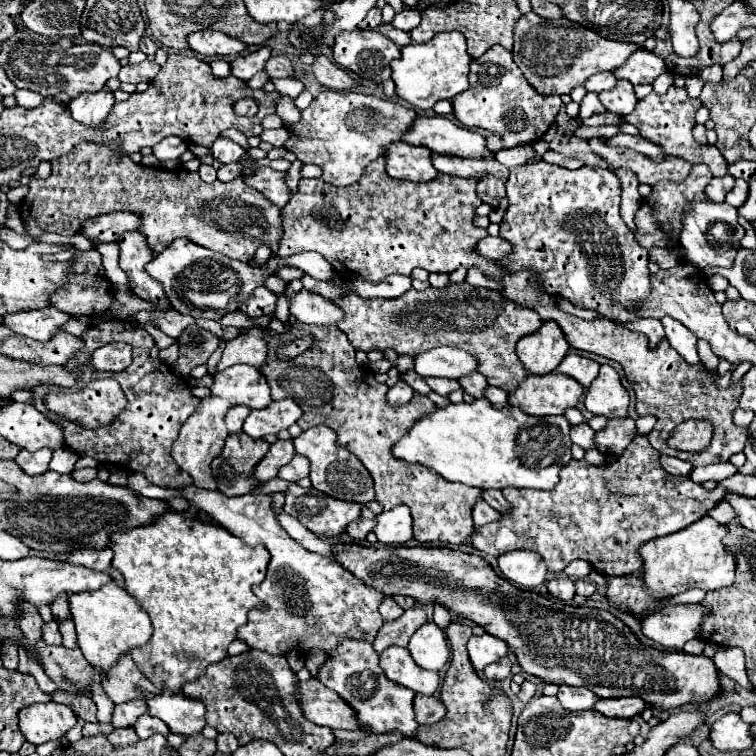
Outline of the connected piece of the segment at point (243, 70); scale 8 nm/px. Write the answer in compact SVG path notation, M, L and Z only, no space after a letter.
M262 47L254 53L248 53L248 55L240 55L232 61L232 75L238 77L238 79L250 79L254 77L258 71L264 69L266 61L270 59L272 51L268 47Z

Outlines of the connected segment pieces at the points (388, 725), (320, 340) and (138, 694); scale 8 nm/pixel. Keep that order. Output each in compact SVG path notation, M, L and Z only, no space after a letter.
M346 639L340 647L332 651L332 655L320 667L318 681L322 681L328 689L336 691L358 713L358 721L366 725L368 731L386 733L398 729L404 737L416 739L418 723L414 721L412 711L414 693L384 677L384 671L378 665L378 655L370 643Z
M296 323L288 333L284 333L282 339L294 341L304 335L312 337L312 347L292 361L280 361L278 339L266 331L270 349L262 373L272 389L272 399L294 399L304 411L304 415L298 419L302 429L310 429L314 425L332 427L338 433L340 445L348 447L370 471L376 487L376 501L382 505L382 511L388 511L396 505L410 507L416 541L444 541L454 545L468 543L468 537L474 533L472 505L482 501L482 489L444 481L436 471L424 465L410 465L392 457L394 441L400 441L400 437L412 429L416 419L434 413L434 401L424 395L414 395L414 399L400 409L388 407L386 383L374 381L374 373L368 371L368 367L358 367L356 349L352 349L352 343L340 329Z
M130 655L120 657L118 665L106 671L106 681L104 681L104 691L114 703L124 703L132 699L142 699L146 701L144 691L148 693L160 693L148 677L136 669L136 663L132 661Z

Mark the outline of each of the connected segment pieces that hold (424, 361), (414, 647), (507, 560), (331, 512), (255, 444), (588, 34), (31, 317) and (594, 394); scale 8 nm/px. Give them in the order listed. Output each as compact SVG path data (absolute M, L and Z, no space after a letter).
M436 347L416 357L416 373L422 377L460 379L474 371L478 371L476 357L456 347Z
M432 621L424 623L416 633L410 637L408 651L416 665L422 669L442 669L450 657L446 633Z
M510 551L498 557L498 567L510 583L520 589L532 589L546 583L544 559L534 551Z
M272 479L268 483L264 483L264 489L266 493L276 493L276 491L284 491L286 493L286 503L284 503L284 511L292 517L296 517L302 525L306 525L312 533L320 535L320 537L334 537L338 535L340 531L346 529L346 525L350 521L356 521L360 517L360 509L362 505L360 503L350 503L350 501L340 501L340 499L334 499L334 497L328 497L326 493L320 493L318 489L304 489L296 483L288 483L288 481L282 481L282 479Z
M244 431L230 433L220 457L212 461L218 491L230 497L250 493L258 485L258 481L252 481L252 469L266 455L268 447L265 440L254 440Z
M526 13L518 19L514 29L514 61L522 69L524 77L530 81L530 85L542 93L542 95L564 95L570 93L574 87L584 85L584 81L590 75L596 75L600 71L614 71L624 61L642 47L636 43L622 43L622 41L610 41L594 33L592 29L568 21L566 17L550 21L542 19L536 13Z
M44 307L44 309L28 309L28 311L14 313L10 317L4 317L4 325L18 335L24 335L36 341L50 341L70 319L72 315L58 311L56 307Z
M602 365L598 377L586 389L586 409L592 415L604 415L608 419L628 415L628 391L620 383L620 375L610 367Z

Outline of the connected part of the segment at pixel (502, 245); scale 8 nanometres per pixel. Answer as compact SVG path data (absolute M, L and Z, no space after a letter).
M486 237L486 239L482 239L478 245L480 245L478 251L480 251L484 257L494 259L494 261L504 259L508 253L512 253L512 245L508 245L502 237Z

